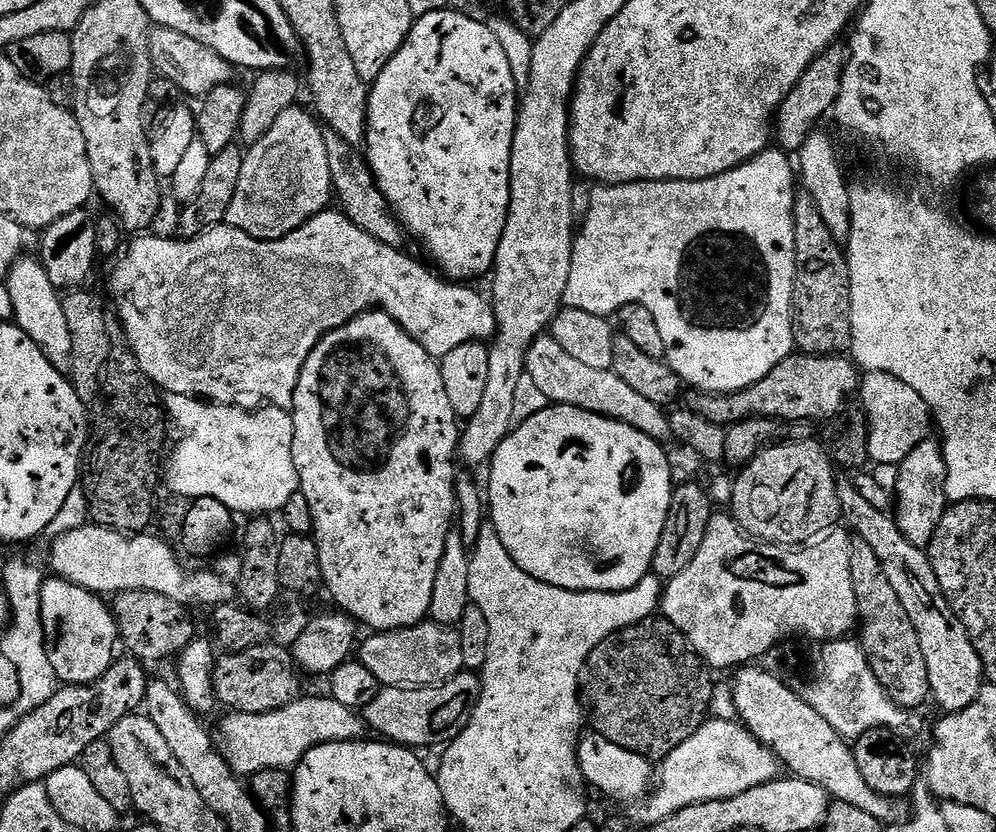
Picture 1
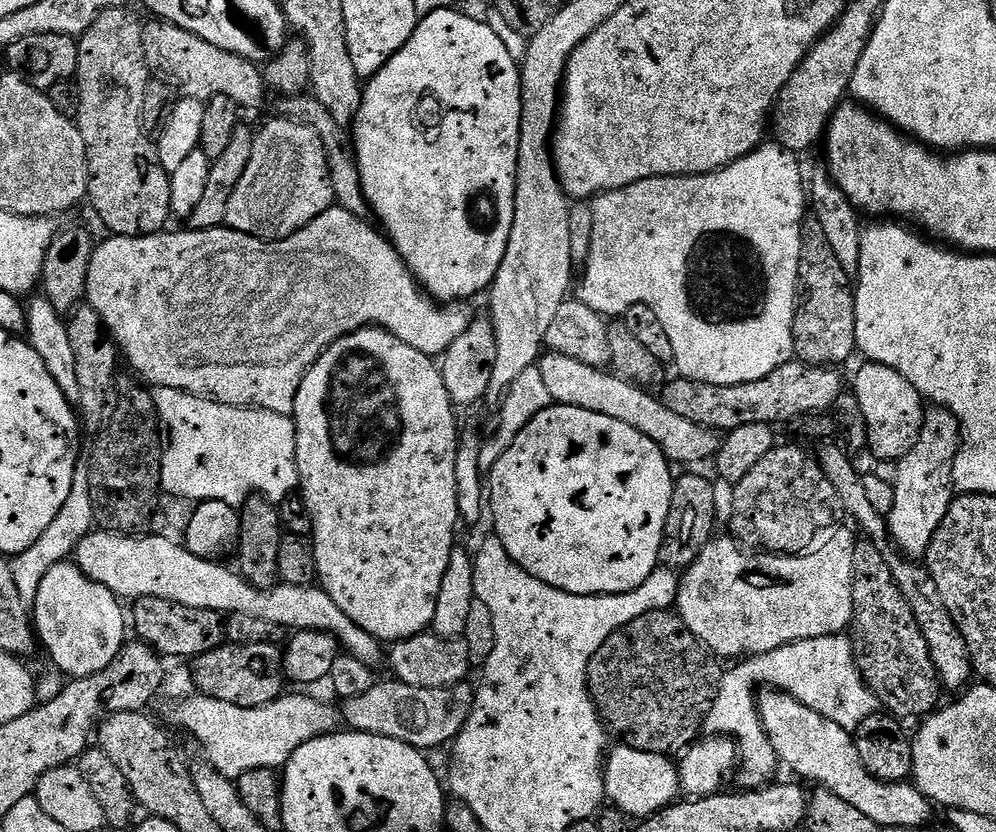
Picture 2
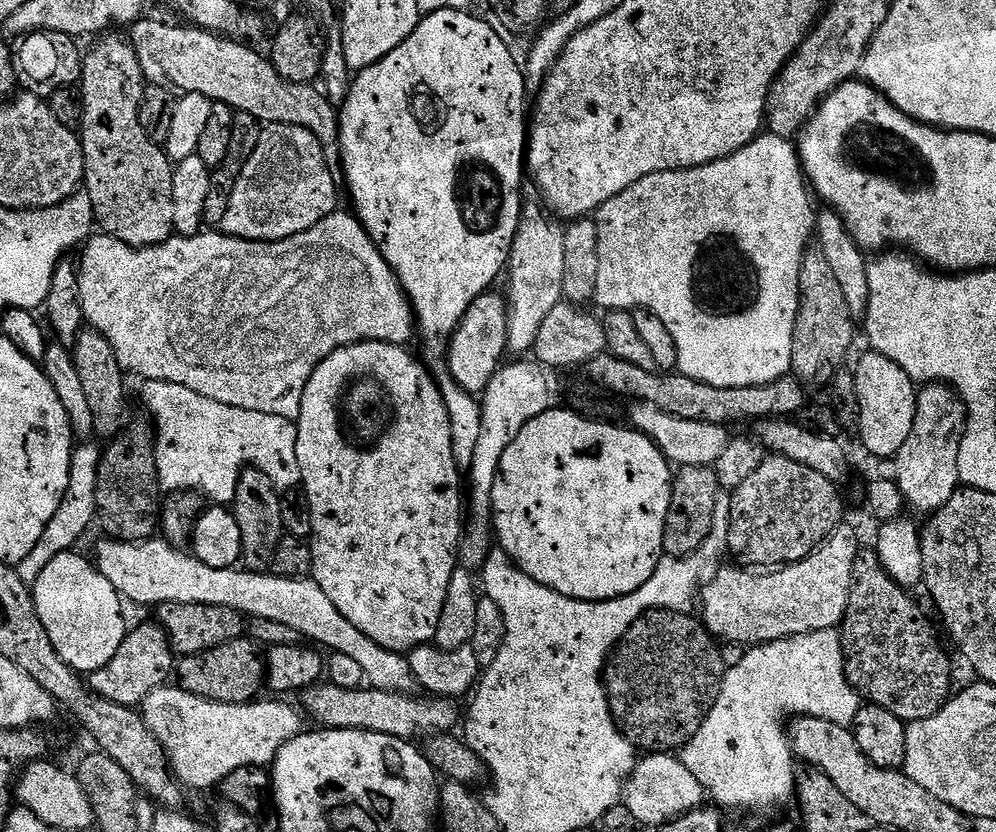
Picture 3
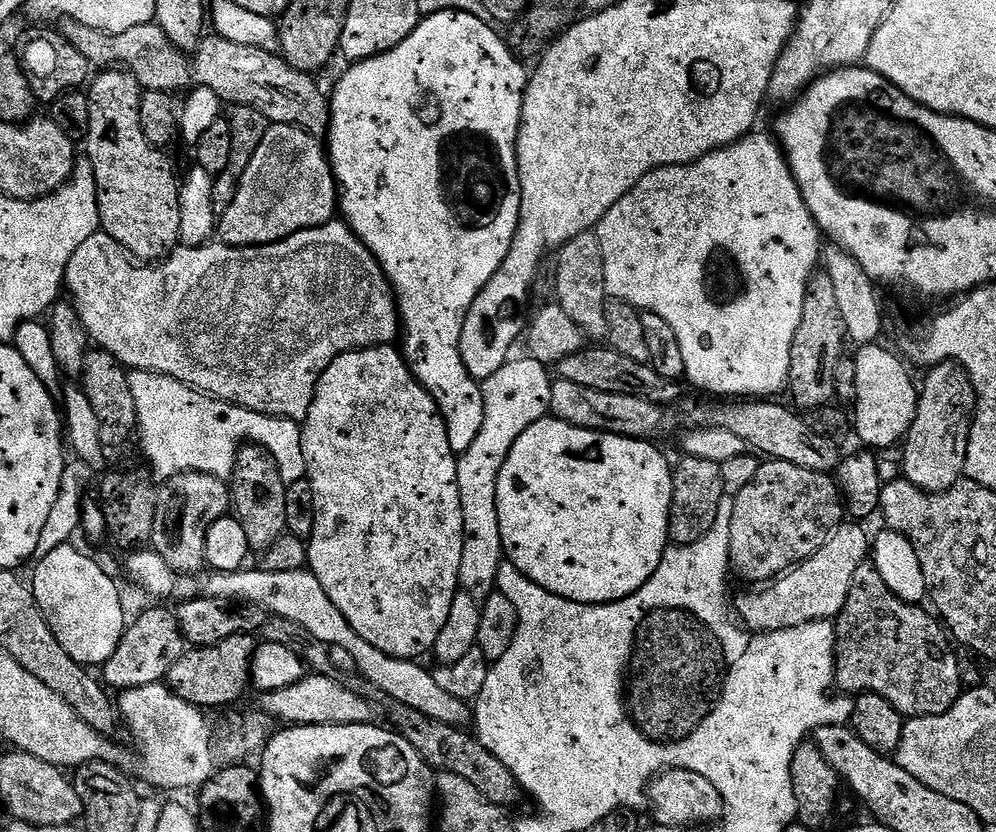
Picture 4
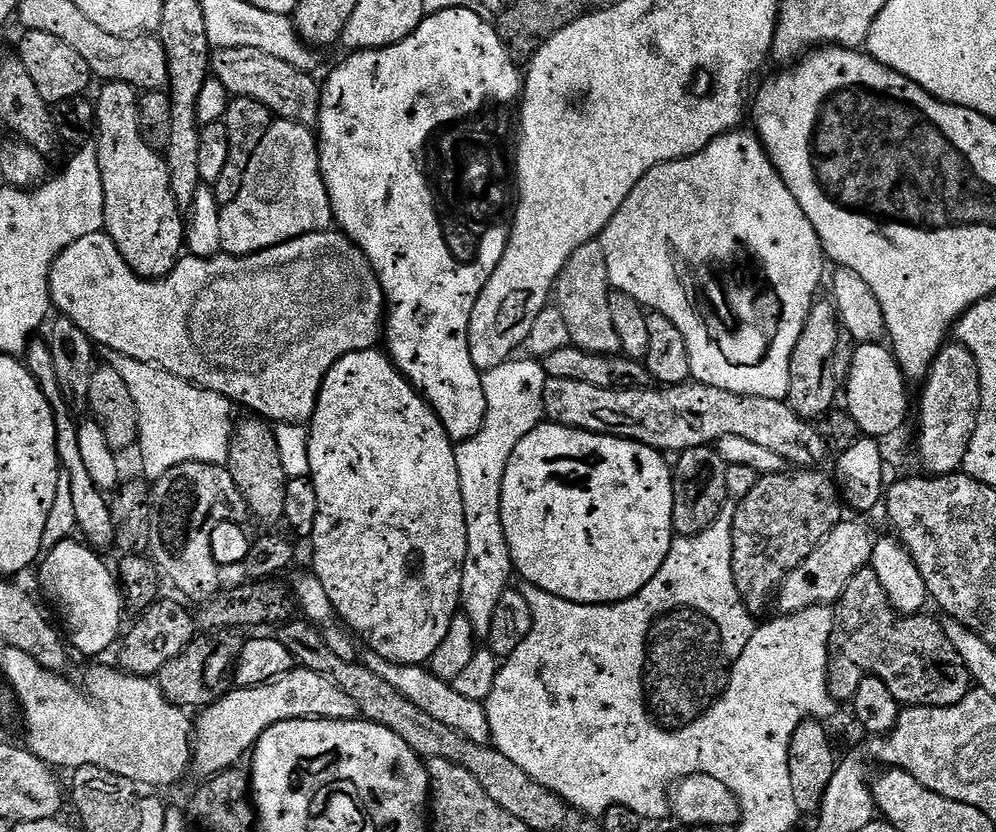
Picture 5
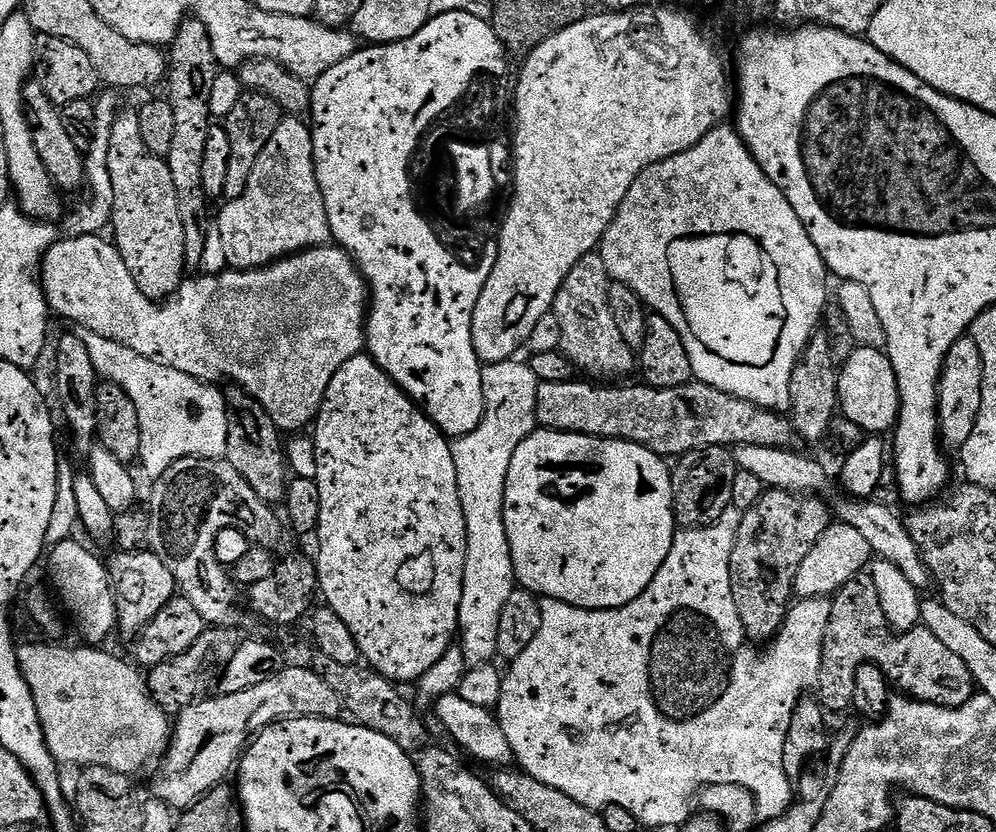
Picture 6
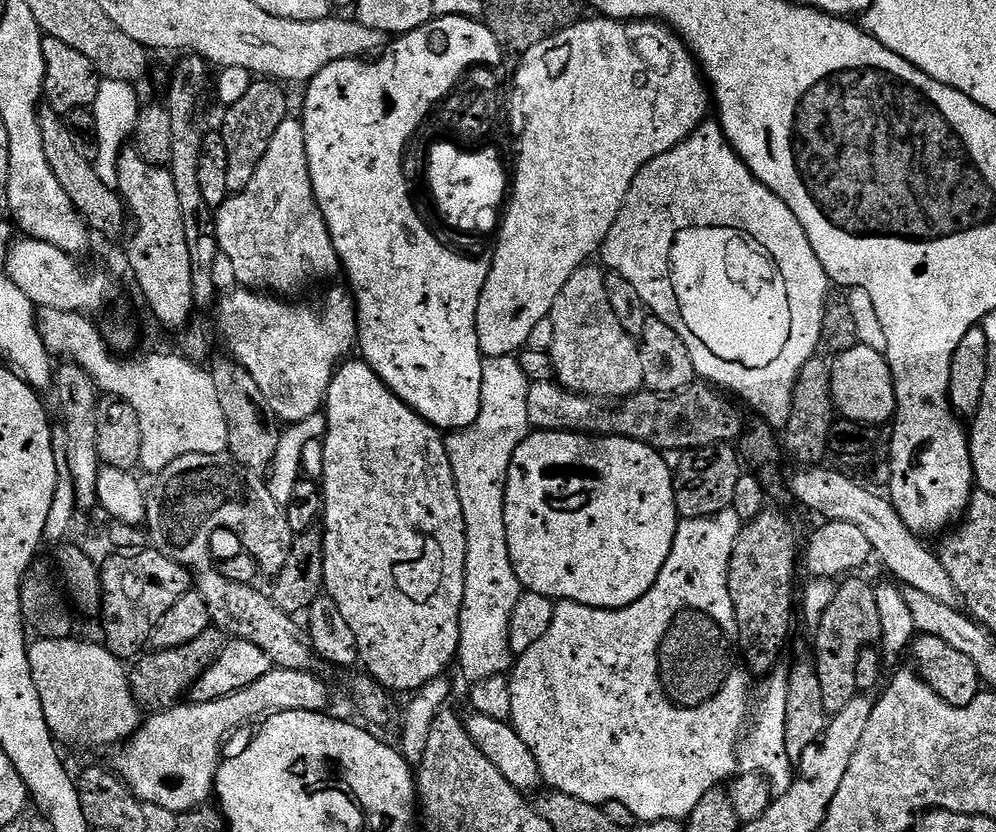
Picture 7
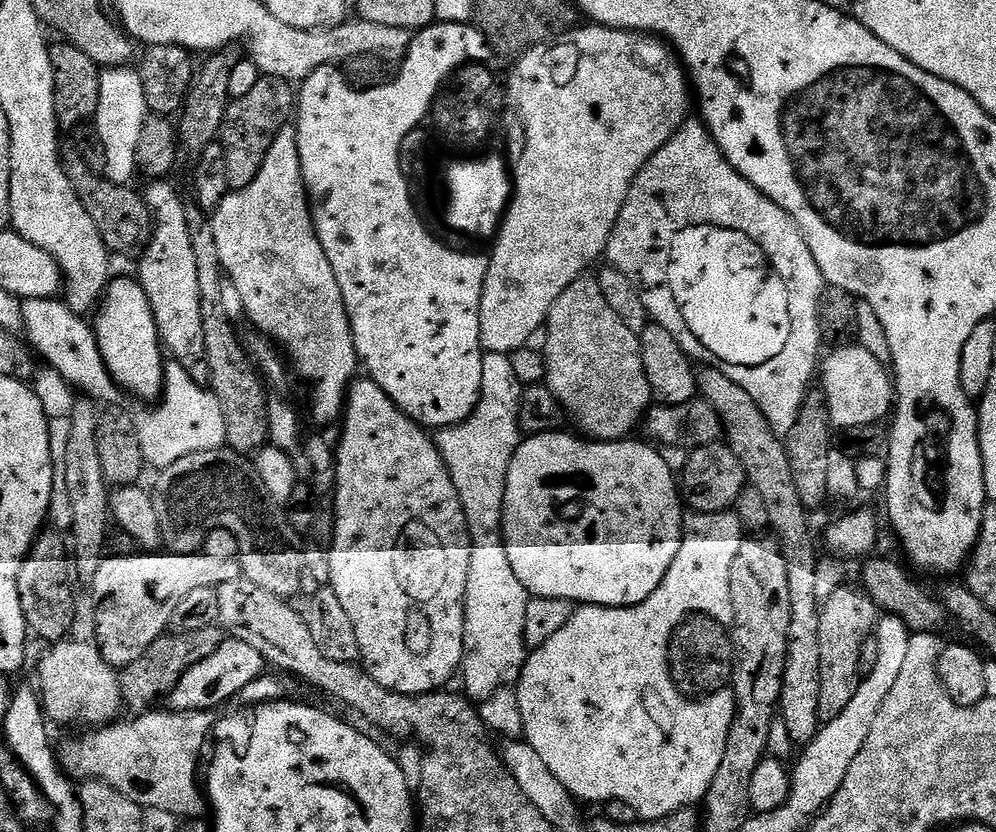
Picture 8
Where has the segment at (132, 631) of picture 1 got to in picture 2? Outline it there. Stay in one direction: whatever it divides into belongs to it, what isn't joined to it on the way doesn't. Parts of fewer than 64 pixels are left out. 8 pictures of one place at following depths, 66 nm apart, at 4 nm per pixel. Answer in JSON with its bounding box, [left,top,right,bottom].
[130,598,226,658]

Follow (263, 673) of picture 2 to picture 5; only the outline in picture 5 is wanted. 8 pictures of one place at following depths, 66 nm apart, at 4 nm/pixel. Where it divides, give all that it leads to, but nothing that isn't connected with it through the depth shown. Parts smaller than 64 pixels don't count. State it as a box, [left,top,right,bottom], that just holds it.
[158,630,245,710]

